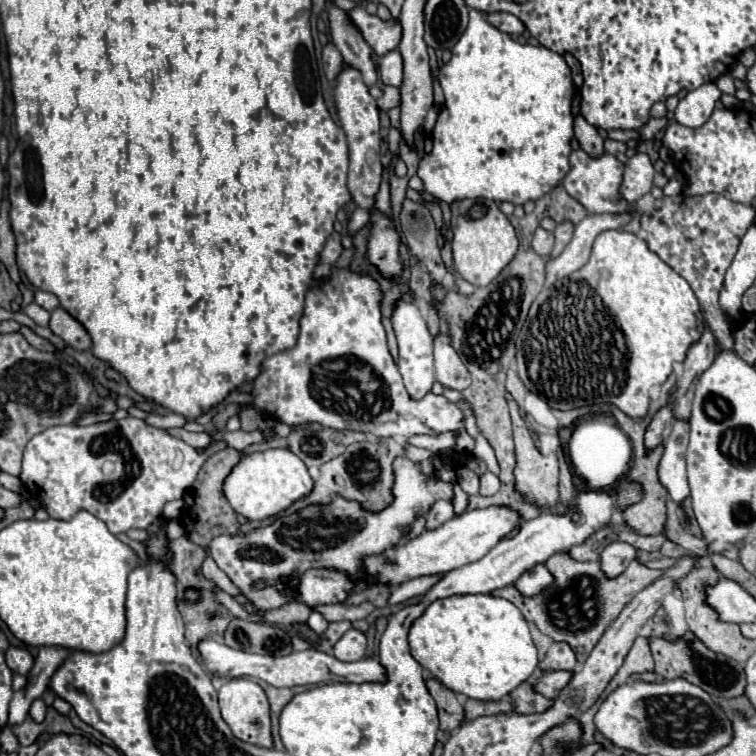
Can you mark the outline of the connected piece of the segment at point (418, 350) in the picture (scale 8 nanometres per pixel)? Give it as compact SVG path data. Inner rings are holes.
M406 296L404 300L400 300L396 304L396 310L392 314L392 326L398 338L398 346L400 346L400 358L398 358L398 370L404 378L404 386L410 394L410 398L414 400L422 400L434 384L434 364L432 364L432 336L426 328L426 322L422 320L422 314L418 310L418 306L410 300L410 296Z

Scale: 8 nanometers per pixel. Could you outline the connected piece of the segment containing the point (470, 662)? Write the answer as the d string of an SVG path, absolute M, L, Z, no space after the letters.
M470 594L432 602L410 628L412 656L452 692L498 702L526 682L538 668L538 652L522 612L508 600Z

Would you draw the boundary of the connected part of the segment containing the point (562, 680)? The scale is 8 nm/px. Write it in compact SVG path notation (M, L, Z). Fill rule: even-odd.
M544 672L544 674L540 674L534 682L532 682L532 688L538 692L538 694L542 694L544 698L548 698L548 700L552 700L566 684L568 684L568 680L572 678L572 672Z

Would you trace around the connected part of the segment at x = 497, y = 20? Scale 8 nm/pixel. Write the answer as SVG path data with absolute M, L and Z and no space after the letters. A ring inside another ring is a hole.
M492 12L492 14L488 14L488 22L506 34L522 34L522 30L524 30L524 24L508 12Z

